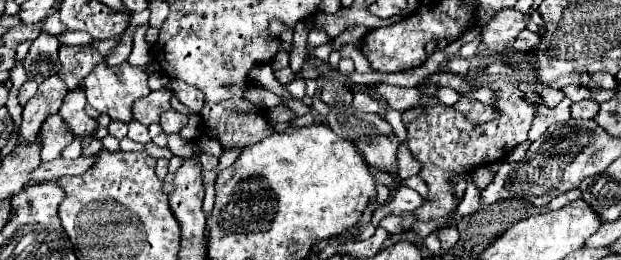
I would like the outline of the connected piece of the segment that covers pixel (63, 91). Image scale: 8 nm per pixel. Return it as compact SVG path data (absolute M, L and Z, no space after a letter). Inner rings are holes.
M58 74L46 78L38 86L38 92L34 94L34 98L22 110L22 124L20 124L20 140L18 140L18 144L32 142L32 138L36 138L42 122L48 116L58 114L66 94L68 94L68 88L60 80Z

